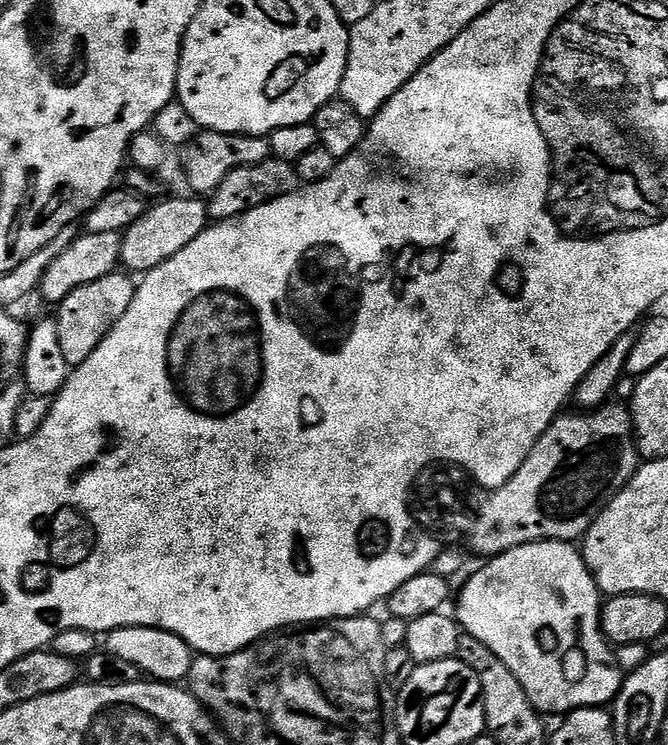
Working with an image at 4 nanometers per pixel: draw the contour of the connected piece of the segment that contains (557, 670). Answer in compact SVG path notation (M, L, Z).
M535 540L533 544L523 544L517 548L511 548L509 552L501 552L499 556L491 557L485 564L488 565L478 569L465 582L464 589L460 592L460 601L456 604L454 616L461 629L467 635L478 638L478 642L490 646L490 650L494 650L496 657L502 662L506 662L506 666L510 666L510 674L514 674L514 678L518 678L518 682L522 682L522 690L526 690L526 694L537 712L541 714L549 712L550 715L556 716L555 718L560 718L567 713L578 711L579 708L599 708L611 705L624 684L625 673L620 672L619 666L616 665L616 656L612 653L615 652L613 645L605 640L604 631L600 629L602 593L600 587L596 585L596 579L592 577L586 566L581 549L562 540Z

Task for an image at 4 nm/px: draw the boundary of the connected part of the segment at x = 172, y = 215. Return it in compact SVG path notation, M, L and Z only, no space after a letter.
M187 195L176 196L173 200L161 199L156 202L161 204L156 204L153 208L152 205L145 207L142 218L138 218L138 222L134 222L134 226L123 233L120 259L129 273L143 274L154 270L162 262L174 258L178 250L190 246L190 242L194 242L194 238L198 238L198 234L202 234L208 227L210 217L207 203L195 195Z

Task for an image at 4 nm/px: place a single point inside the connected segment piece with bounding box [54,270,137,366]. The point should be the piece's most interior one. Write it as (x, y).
(85, 317)

